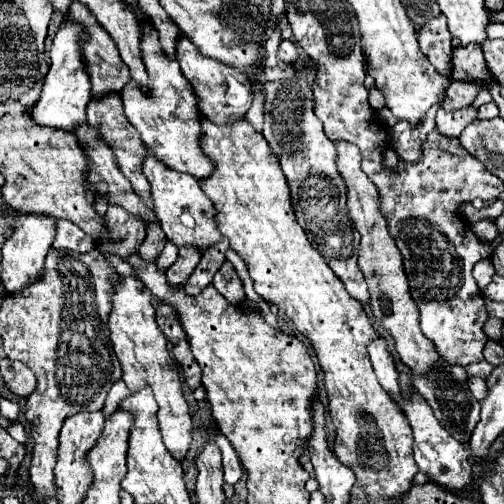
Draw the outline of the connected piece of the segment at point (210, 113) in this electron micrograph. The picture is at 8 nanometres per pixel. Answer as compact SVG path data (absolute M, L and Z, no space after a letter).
M182 34L178 36L174 56L180 62L182 74L192 84L192 90L198 98L200 112L204 112L216 124L226 124L226 122L238 120L248 112L248 108L252 104L252 86L244 74L236 72L236 68L228 68L226 64L200 56L200 52L196 52L196 46L192 42L188 42L188 38L184 38Z

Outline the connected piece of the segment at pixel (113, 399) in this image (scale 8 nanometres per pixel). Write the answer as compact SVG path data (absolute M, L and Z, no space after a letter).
M120 379L112 385L102 409L105 419L107 419L118 407L118 404L129 396L131 391L127 388L125 382Z

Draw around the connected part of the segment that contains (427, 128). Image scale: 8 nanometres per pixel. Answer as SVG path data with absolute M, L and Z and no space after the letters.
M434 106L432 110L428 110L428 114L424 116L424 124L418 126L418 128L412 128L404 120L396 122L390 128L390 142L392 142L392 148L396 150L396 154L400 156L400 160L404 160L404 162L416 162L416 160L420 160L422 142L426 140L428 132L432 132L436 128L436 124L434 124L436 110L438 110L438 106Z

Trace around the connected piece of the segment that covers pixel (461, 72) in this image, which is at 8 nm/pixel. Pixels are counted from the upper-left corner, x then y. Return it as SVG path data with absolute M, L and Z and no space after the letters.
M480 44L458 46L452 50L452 80L482 80L488 82L492 76L486 70Z

